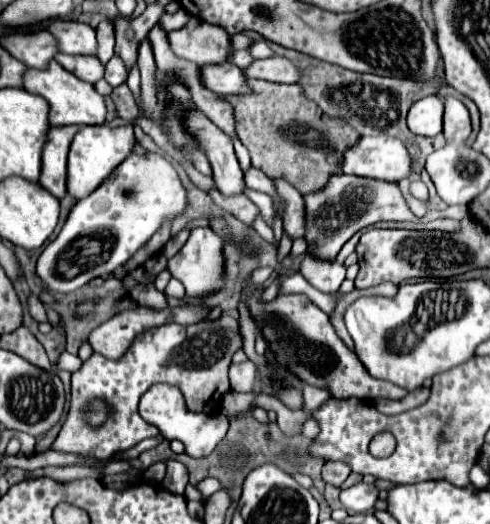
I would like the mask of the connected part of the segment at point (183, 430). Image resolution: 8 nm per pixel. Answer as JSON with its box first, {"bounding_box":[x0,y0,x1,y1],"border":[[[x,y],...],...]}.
{"bounding_box":[139,383,229,459],"border":[[[155,383],[151,385],[151,389],[147,389],[147,393],[141,397],[139,413],[147,423],[155,425],[166,440],[176,439],[185,443],[185,451],[189,453],[189,457],[195,457],[195,459],[207,457],[217,447],[217,443],[225,437],[227,427],[229,427],[229,419],[223,413],[189,411],[185,405],[183,393],[179,393],[175,385],[165,385],[165,383]]]}

